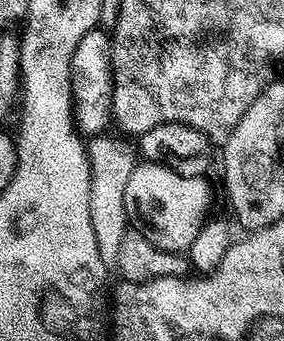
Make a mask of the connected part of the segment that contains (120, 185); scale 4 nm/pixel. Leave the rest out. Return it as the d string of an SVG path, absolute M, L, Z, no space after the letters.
M105 132L93 135L87 141L88 163L91 164L91 198L90 216L94 227L95 239L98 241L98 250L102 262L109 272L116 271L118 253L122 246L125 232L130 228L128 213L126 212L126 187L127 181L133 175L133 168L138 162L137 147L129 139L119 136L110 136Z

